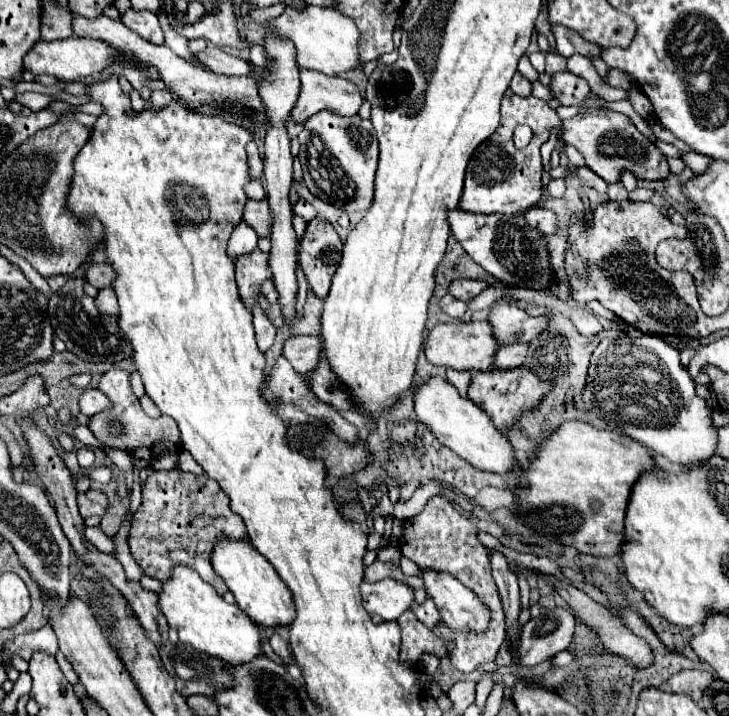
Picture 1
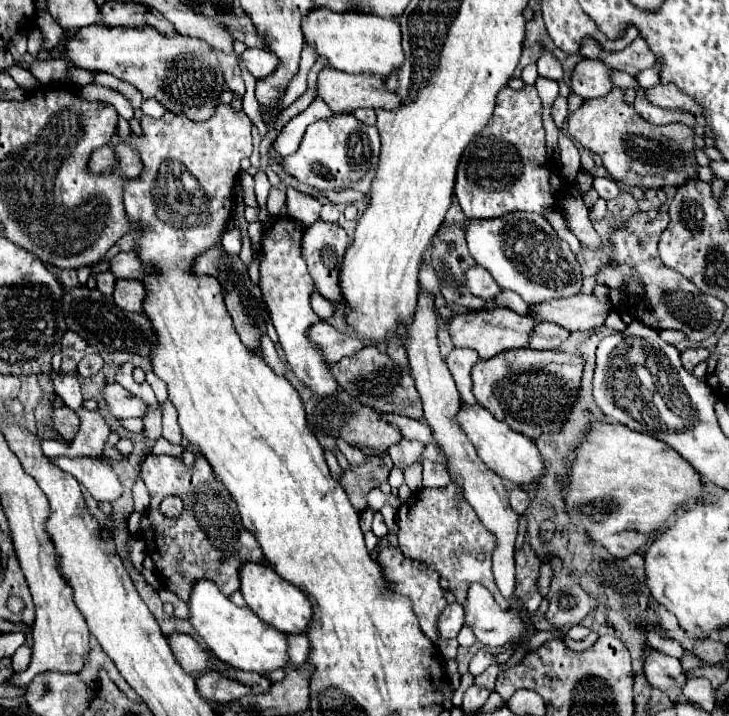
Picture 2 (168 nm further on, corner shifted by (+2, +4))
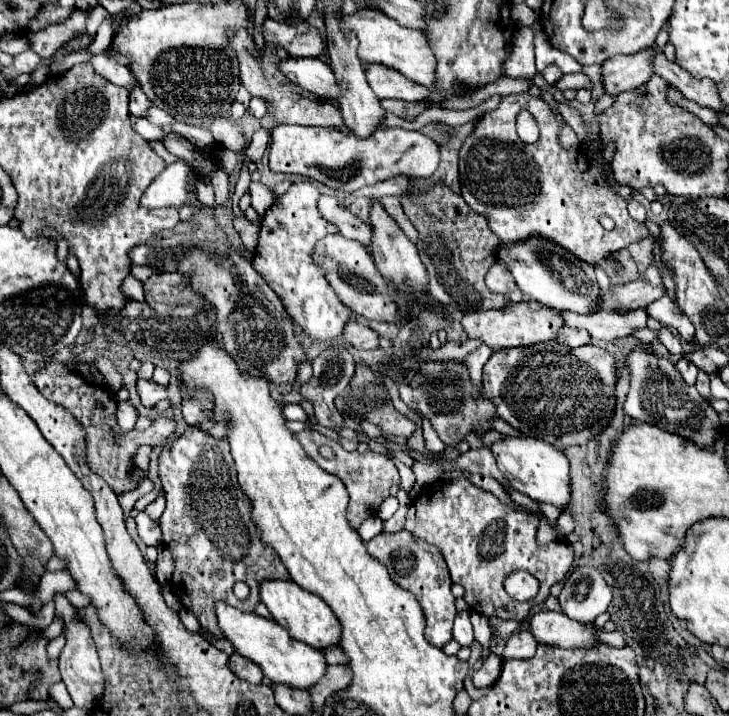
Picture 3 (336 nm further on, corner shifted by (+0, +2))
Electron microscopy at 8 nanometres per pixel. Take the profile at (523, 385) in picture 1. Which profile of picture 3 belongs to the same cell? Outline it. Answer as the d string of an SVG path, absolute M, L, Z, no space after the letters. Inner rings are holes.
M552 340L526 348L506 348L502 352L494 352L486 362L482 392L496 406L498 418L522 434L538 436L562 450L566 446L584 444L608 424L614 412L614 358L606 350L590 344L570 348Z

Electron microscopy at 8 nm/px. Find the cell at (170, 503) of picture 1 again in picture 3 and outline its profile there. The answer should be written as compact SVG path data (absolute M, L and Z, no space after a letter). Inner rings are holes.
M190 428L178 440L164 446L158 456L158 476L162 492L166 494L166 508L158 524L162 528L162 546L172 552L174 560L174 592L184 608L188 608L210 634L220 638L222 634L218 632L214 616L216 600L224 600L244 612L254 612L254 606L260 602L260 580L290 580L290 576L278 554L258 540L258 532L250 520L248 500L236 482L226 440L214 440ZM238 580L250 586L250 598L238 600L232 594L232 586Z

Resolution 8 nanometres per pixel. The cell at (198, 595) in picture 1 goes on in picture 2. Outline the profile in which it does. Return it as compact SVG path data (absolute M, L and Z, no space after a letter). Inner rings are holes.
M200 580L192 588L190 606L190 624L196 628L200 638L206 640L214 656L238 670L268 674L278 668L290 668L288 658L288 640L286 634L274 626L260 620L250 608L240 608L230 598L226 598L210 580Z

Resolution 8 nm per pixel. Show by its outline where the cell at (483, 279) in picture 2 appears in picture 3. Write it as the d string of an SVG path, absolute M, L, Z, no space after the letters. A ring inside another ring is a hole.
M494 264L488 274L486 274L486 286L492 292L504 294L508 298L508 302L520 302L522 300L522 292L516 288L514 280L510 280L510 274L506 272L506 268L502 268L502 264Z

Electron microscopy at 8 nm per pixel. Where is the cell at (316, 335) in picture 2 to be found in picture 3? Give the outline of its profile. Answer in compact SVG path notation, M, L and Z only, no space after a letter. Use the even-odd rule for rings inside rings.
M350 320L348 324L344 324L342 338L344 338L344 344L354 350L378 348L378 334L366 324L360 324L356 320Z

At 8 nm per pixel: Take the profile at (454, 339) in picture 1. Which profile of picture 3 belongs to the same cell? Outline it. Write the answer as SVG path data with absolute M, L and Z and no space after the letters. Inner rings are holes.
M534 300L530 302L518 302L518 304L506 304L500 310L486 310L486 312L468 312L462 318L462 328L468 338L480 340L482 344L490 346L492 352L498 352L502 348L510 346L530 346L538 342L548 342L556 336L556 330L562 328L562 320L552 308L546 308Z

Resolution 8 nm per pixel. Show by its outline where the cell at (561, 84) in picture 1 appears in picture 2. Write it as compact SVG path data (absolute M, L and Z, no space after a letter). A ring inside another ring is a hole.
M582 60L572 74L574 94L582 96L584 100L606 96L614 88L612 72L614 68L602 60Z

